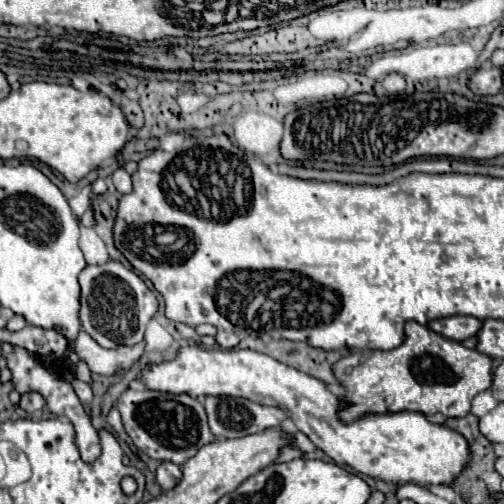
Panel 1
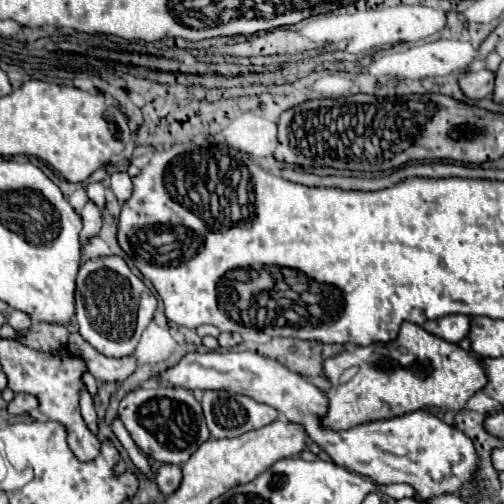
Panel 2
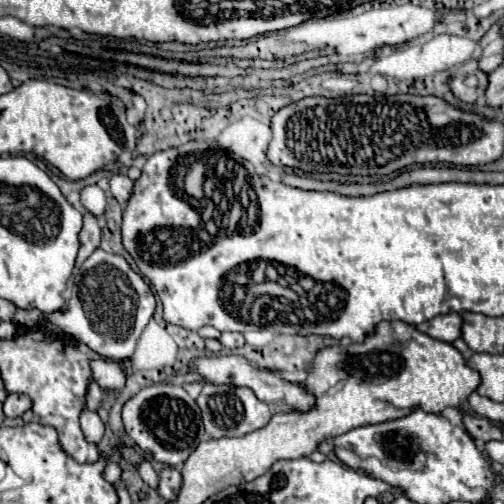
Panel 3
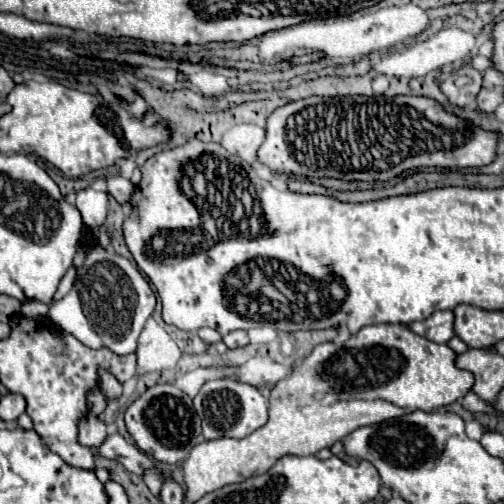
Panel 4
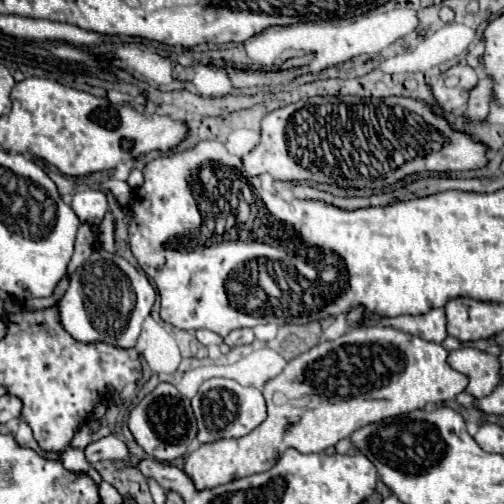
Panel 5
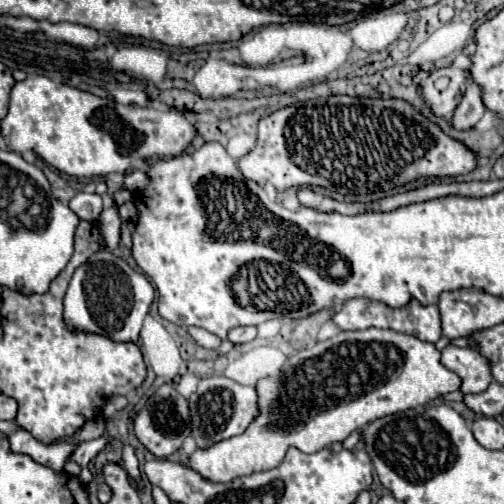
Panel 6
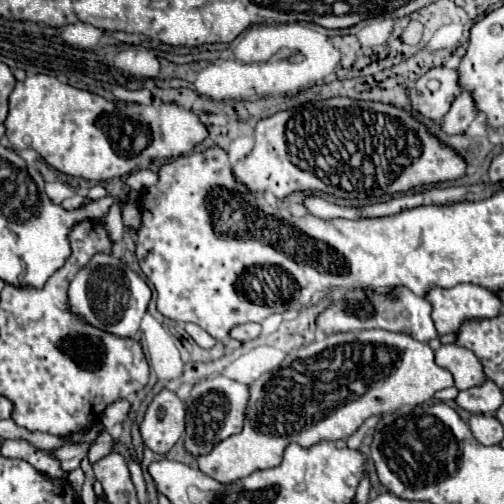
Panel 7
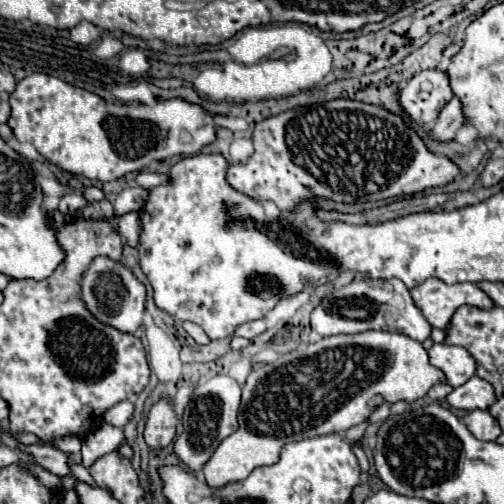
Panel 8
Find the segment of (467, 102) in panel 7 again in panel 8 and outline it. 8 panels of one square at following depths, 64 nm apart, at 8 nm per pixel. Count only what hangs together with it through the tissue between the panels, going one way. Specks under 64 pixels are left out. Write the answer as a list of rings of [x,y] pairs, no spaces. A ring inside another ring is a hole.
[[[452,98],[444,108],[442,112],[438,114],[436,118],[436,124],[434,128],[430,130],[430,136],[438,142],[448,142],[454,138],[456,130],[464,126],[464,114],[462,114],[462,104],[460,100]]]

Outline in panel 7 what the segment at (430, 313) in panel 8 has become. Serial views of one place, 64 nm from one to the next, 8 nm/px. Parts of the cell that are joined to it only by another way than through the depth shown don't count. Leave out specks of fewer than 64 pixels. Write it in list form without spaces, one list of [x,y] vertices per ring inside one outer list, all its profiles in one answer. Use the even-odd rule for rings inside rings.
[[[476,284],[454,288],[430,288],[424,296],[432,304],[432,320],[438,334],[454,334],[466,318],[492,318],[502,312],[500,300]]]

